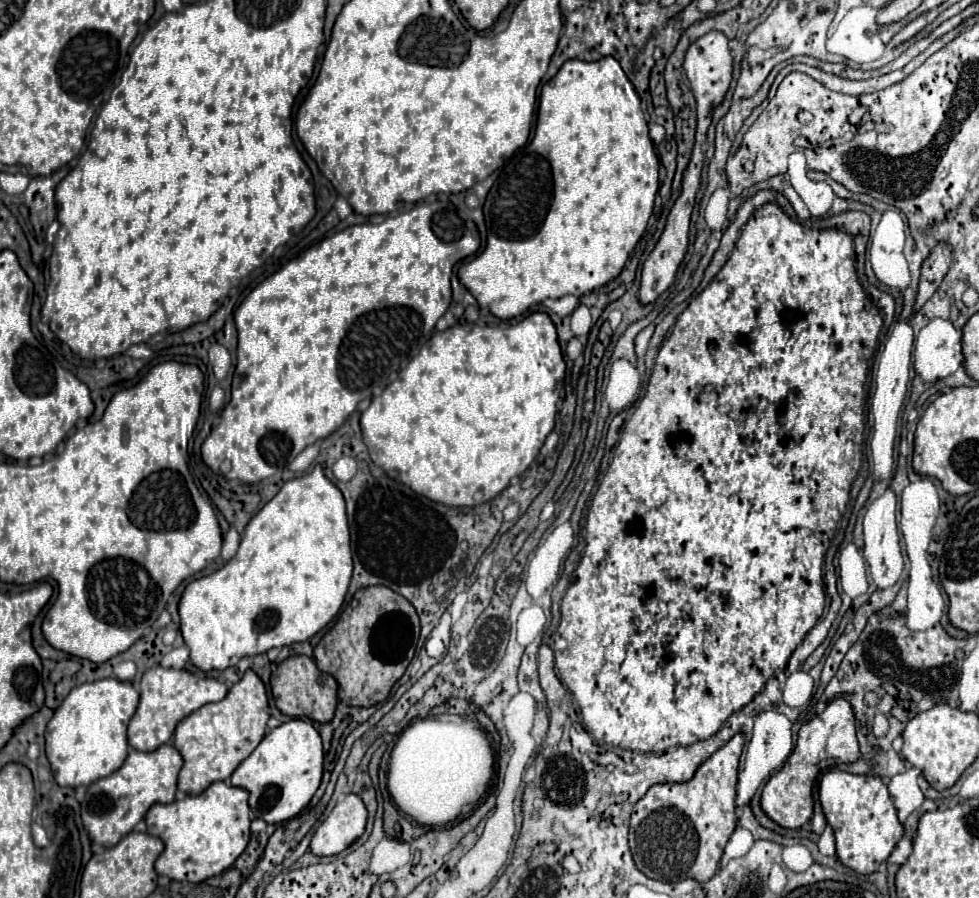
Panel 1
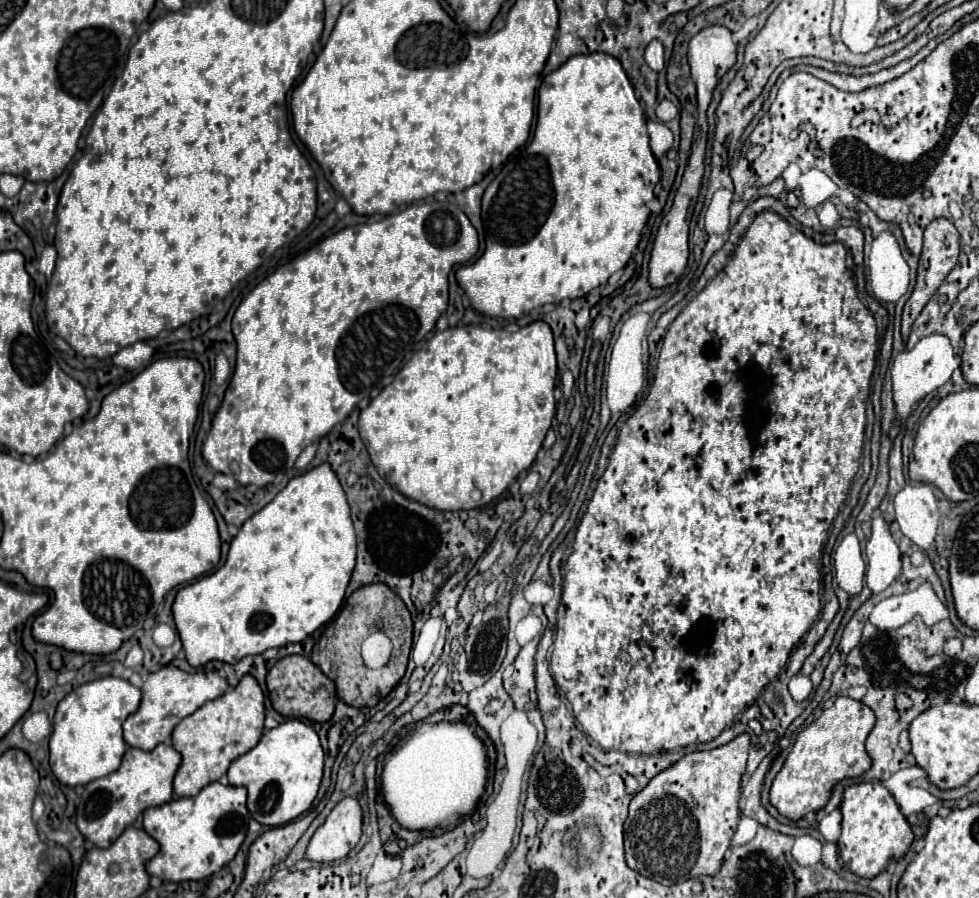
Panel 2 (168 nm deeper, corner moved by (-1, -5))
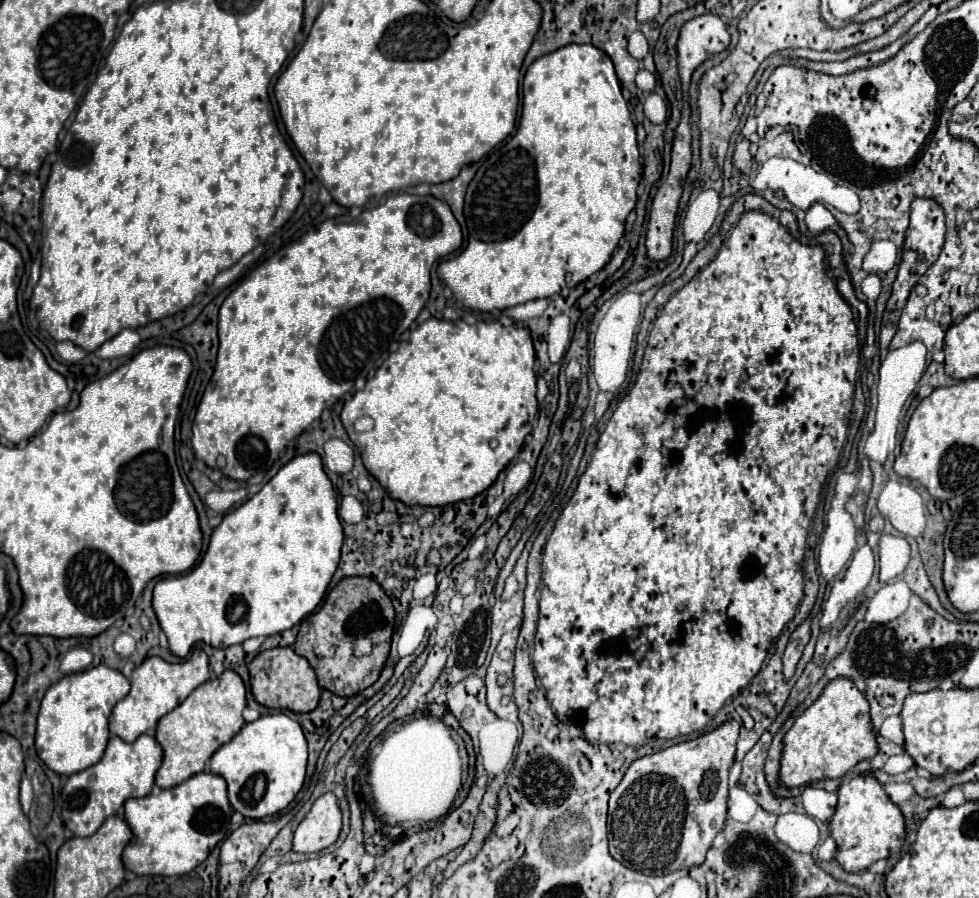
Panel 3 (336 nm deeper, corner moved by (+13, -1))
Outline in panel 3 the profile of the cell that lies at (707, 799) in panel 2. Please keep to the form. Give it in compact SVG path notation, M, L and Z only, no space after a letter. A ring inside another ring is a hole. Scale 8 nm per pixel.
M727 720L715 730L651 756L637 758L609 798L609 852L623 866L661 876L699 866L727 818L727 778L735 760L739 722Z

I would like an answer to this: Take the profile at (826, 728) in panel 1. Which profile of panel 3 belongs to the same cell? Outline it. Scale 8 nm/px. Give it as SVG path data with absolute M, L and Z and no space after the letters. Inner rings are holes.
M845 676L825 686L821 696L789 728L783 742L781 782L785 786L807 786L821 778L841 778L857 762L873 758L879 752L869 702L855 682Z

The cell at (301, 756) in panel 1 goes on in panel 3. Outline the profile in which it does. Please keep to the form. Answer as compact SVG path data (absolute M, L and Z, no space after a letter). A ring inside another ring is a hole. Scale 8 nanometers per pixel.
M267 714L255 722L243 724L243 728L223 744L209 760L213 774L221 774L227 780L227 792L231 806L245 818L265 818L283 810L295 794L301 790L307 766L307 740L299 722L287 714Z

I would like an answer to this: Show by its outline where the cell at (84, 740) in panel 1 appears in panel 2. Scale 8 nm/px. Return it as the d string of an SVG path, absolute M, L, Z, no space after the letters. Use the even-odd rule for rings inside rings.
M105 676L99 680L87 682L75 688L71 694L67 694L57 706L57 712L53 718L53 734L49 738L49 764L55 778L65 786L79 786L79 784L87 786L91 780L97 780L99 776L107 776L115 772L115 768L119 768L127 752L127 744L123 740L123 728L121 728L123 720L139 708L139 702L141 702L141 690L129 684L127 680L115 678L115 676Z

